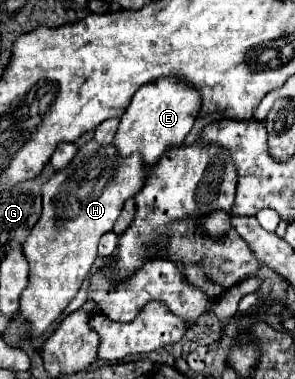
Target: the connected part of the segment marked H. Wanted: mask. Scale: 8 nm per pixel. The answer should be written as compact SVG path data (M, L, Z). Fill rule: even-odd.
M88 141L74 161L42 187L44 209L22 249L30 263L28 287L20 297L20 315L30 329L28 339L40 339L76 297L96 261L100 237L112 231L124 201L142 189L144 177L146 167L138 153L120 159L112 145L98 147Z

